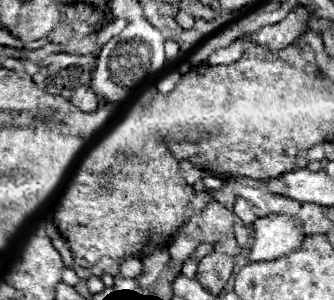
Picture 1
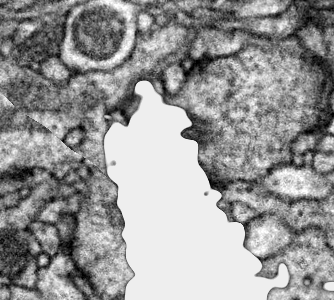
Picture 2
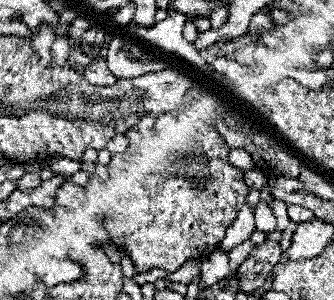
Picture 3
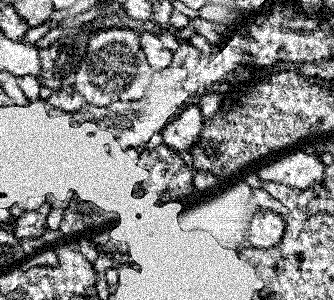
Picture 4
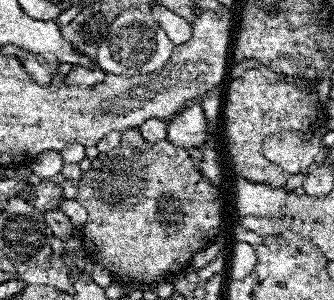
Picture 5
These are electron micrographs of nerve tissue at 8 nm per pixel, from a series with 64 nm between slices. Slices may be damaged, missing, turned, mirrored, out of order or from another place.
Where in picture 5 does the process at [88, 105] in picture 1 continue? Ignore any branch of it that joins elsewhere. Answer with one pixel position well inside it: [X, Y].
[80, 77]

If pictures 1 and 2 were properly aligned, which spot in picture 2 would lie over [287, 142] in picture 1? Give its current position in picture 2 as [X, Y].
[272, 137]

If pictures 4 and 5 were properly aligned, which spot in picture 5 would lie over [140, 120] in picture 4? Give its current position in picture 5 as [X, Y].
[162, 92]

